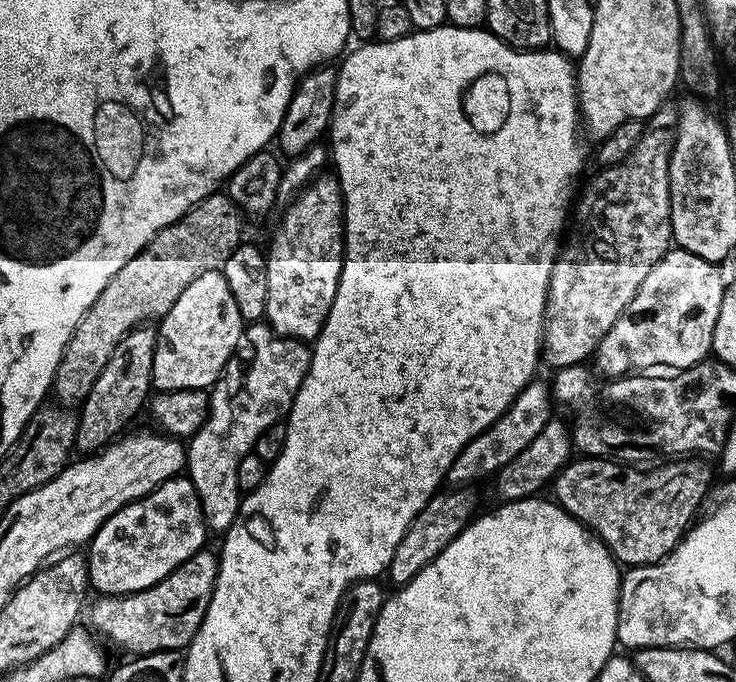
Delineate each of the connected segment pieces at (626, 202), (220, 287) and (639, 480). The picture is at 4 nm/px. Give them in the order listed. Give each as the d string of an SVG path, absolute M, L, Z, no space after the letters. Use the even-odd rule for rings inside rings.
M665 102L648 117L644 137L624 163L597 171L597 176L583 185L570 224L572 241L561 247L550 274L542 360L552 370L584 364L587 356L589 359L595 353L600 339L618 322L638 286L646 282L646 274L670 250L670 158L679 122L677 105Z
M217 270L198 274L186 290L170 306L170 310L159 321L156 328L156 348L152 363L152 387L162 392L173 392L183 388L211 389L217 383L220 371L228 364L228 359L236 352L236 347L242 344L242 321L238 314L238 306L234 306L234 294L230 294L230 286L226 286L223 271Z
M611 458L576 459L565 464L563 470L555 475L550 484L553 492L551 495L555 503L583 524L593 536L597 536L624 566L656 564L669 556L689 531L693 523L692 515L699 510L700 503L708 492L708 483L712 480L711 470L700 458L676 458L671 462L664 462L661 468L656 468L653 472L639 472L636 466L625 466Z

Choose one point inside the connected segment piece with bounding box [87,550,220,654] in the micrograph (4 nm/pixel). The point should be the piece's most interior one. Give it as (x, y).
(163, 618)

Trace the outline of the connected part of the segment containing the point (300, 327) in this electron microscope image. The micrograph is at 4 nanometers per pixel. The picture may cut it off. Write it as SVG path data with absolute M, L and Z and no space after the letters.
M321 174L285 208L288 209L272 236L272 245L266 248L268 269L264 315L268 327L273 328L277 336L312 342L320 335L330 314L330 306L334 306L344 265L344 195L340 192L340 181L335 175Z

